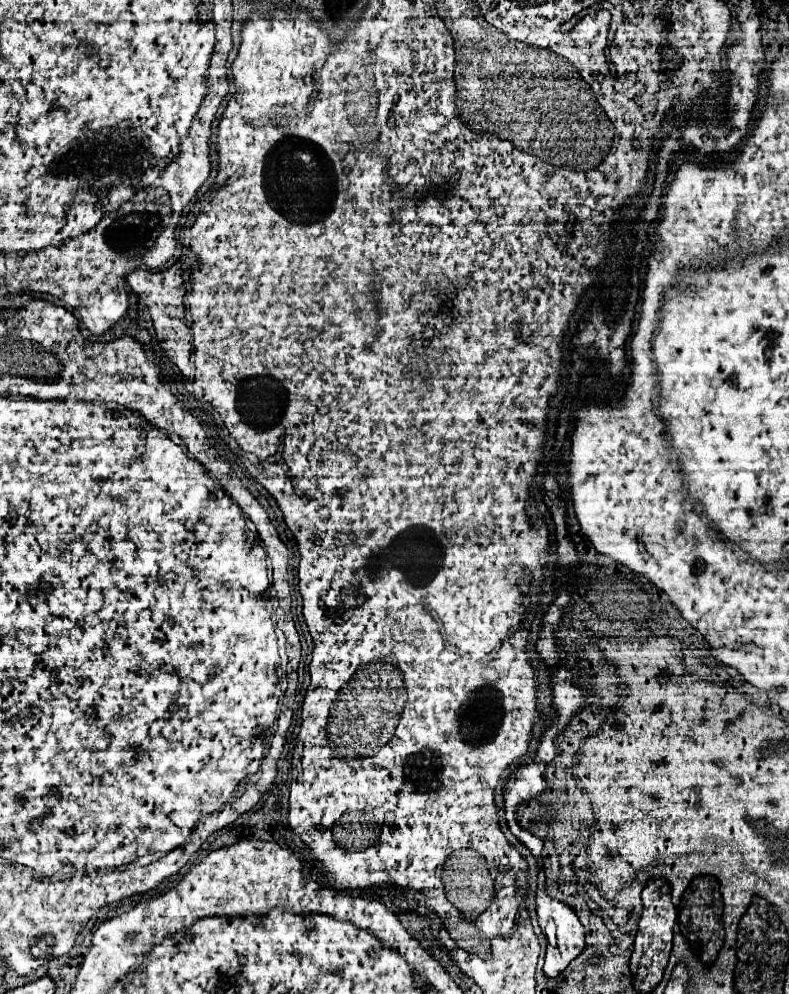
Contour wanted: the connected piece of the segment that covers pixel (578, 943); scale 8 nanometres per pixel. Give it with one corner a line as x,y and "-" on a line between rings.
539,874
539,882
537,882
535,904
537,904
539,920
553,918
557,924
557,944
547,946
547,956
545,956
545,966
543,966
543,972
547,978
557,978
571,964
571,960
575,960
583,952
583,948
585,948
583,926
581,926
577,914
569,906
561,904
559,900
553,900
545,894
541,874

